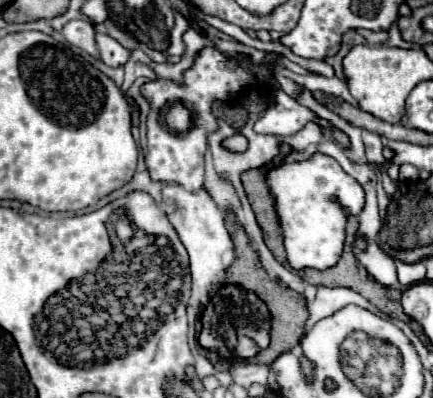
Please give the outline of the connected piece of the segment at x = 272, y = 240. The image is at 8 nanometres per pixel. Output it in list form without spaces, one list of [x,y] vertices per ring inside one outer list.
[[[255,168],[255,170],[243,172],[241,182],[243,182],[245,194],[249,198],[249,204],[257,216],[257,222],[263,230],[263,240],[265,240],[267,248],[273,252],[273,256],[275,256],[275,260],[279,260],[279,264],[287,266],[283,236],[279,232],[279,220],[275,216],[275,202],[271,200],[271,190],[265,184],[265,168]]]

